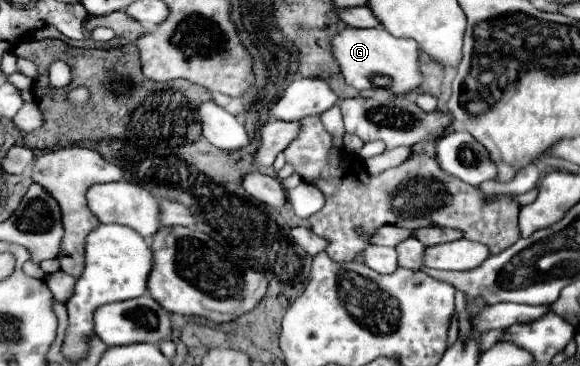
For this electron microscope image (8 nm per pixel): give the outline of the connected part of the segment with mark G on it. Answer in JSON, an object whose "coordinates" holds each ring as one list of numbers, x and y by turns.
{"coordinates":[[345,28,341,34,337,34,331,40,333,54,341,66,341,72,357,90,375,88,377,78,387,78,389,86,387,90,393,94,407,94,421,88,423,76,419,72,419,46,413,40,395,38,385,28,371,28,371,30,357,30,357,28]]}

